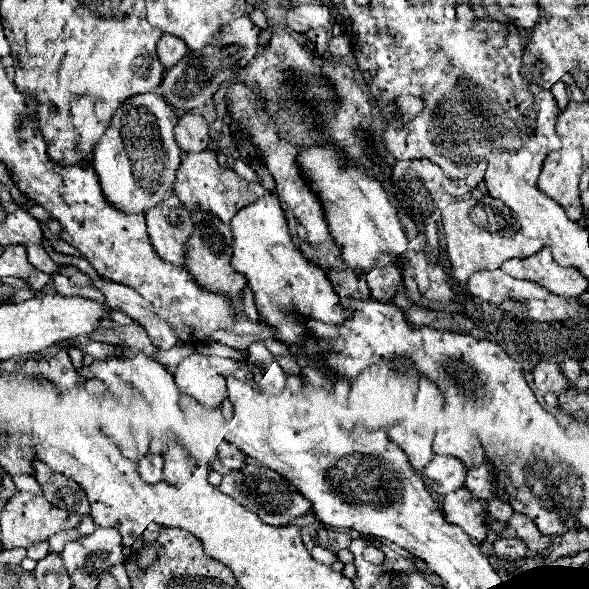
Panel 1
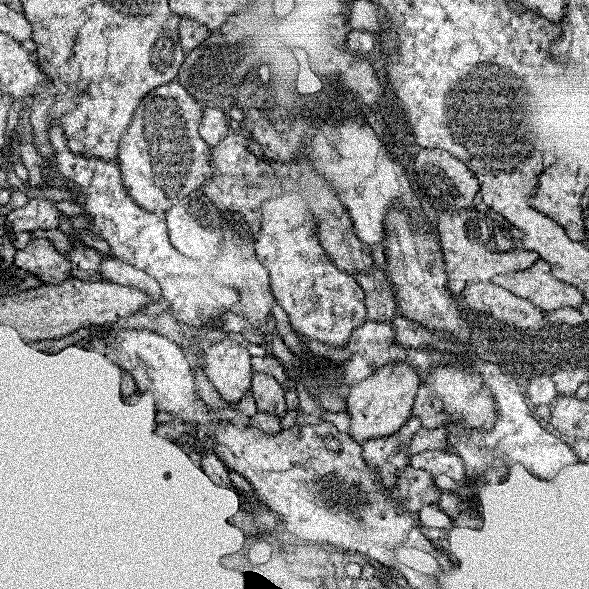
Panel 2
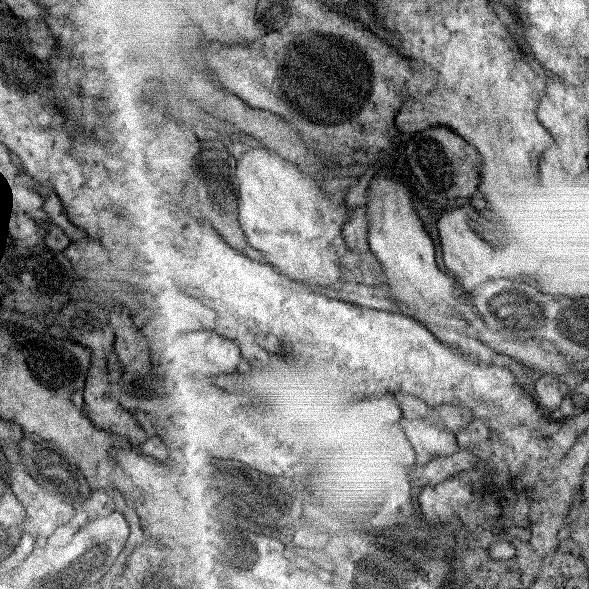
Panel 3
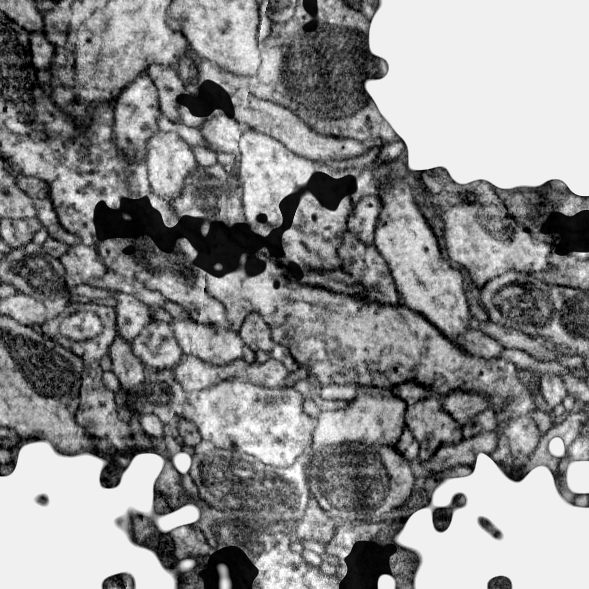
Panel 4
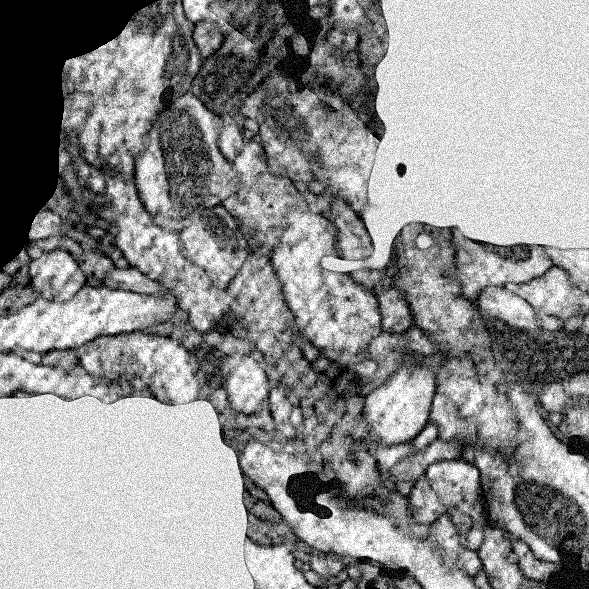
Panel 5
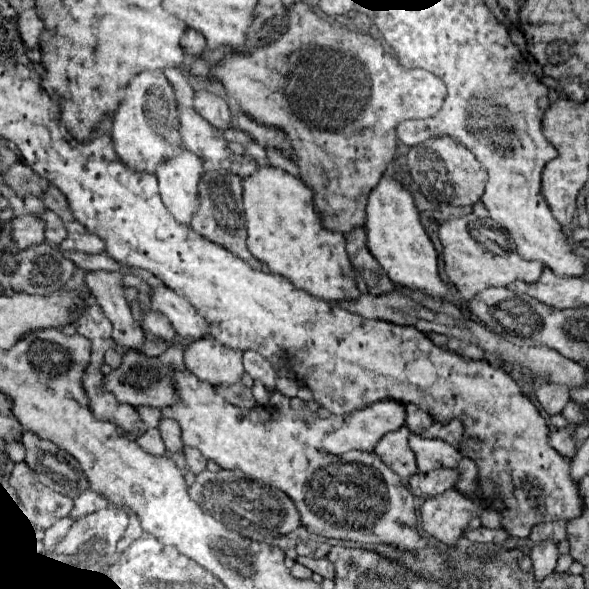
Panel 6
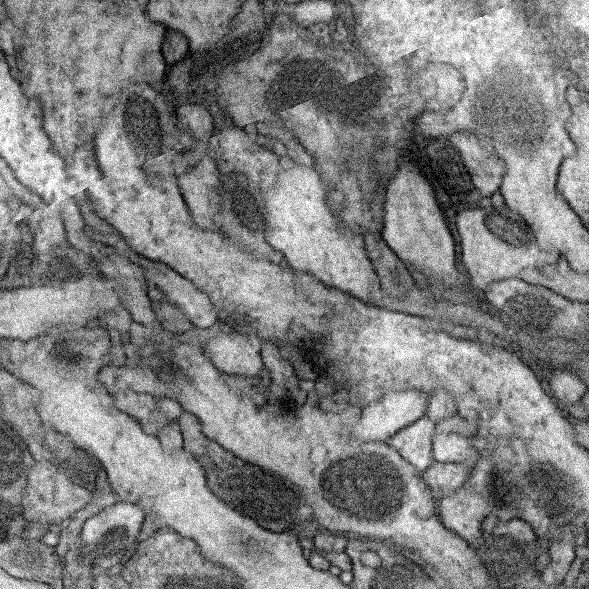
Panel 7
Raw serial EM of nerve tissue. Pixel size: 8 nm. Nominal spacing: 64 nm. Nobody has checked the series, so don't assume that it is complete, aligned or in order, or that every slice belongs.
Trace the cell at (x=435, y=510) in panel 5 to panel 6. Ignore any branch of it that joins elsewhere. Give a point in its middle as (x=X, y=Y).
(x=426, y=486)

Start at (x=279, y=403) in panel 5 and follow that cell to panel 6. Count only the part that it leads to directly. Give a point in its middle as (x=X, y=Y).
(x=261, y=369)

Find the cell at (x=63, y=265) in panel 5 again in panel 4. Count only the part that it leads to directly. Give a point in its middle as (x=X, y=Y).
(x=16, y=233)

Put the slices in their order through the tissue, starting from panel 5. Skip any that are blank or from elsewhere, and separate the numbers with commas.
5, 2, 1, 7, 6, 3, 4

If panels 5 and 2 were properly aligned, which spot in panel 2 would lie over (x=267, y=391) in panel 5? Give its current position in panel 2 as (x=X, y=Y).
(x=252, y=382)

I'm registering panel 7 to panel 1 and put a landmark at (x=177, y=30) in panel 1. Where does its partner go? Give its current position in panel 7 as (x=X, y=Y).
(x=180, y=25)

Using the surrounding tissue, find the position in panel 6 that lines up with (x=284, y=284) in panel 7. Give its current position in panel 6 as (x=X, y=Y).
(x=266, y=292)

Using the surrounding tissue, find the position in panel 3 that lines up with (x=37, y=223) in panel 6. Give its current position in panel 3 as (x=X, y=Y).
(x=39, y=232)

